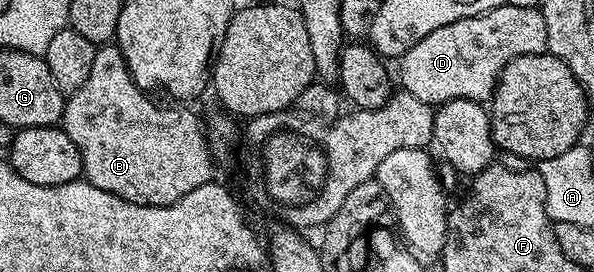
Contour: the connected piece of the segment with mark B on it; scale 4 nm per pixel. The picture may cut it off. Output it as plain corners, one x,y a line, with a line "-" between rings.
115,45
97,46
94,53
94,65
90,65
90,77
86,77
86,81
78,90
71,92
67,96
64,104
64,117
62,126
64,132
70,137
70,141
74,141
74,145
78,145
78,153
82,157
82,165
84,166
83,178
87,182
92,183
98,189
106,189
106,193
114,193
118,197
122,197
131,203
138,205
146,205
147,207
165,207
171,203
177,203
182,197
186,197
186,193
194,193
194,189
198,189
202,185
213,182
212,163
214,156
209,150
209,142
206,134
205,124
200,123
200,119
192,111
187,111
184,105
168,105
172,107
159,107
156,103
151,103
149,96
136,84
134,77
130,77
130,69
126,65
126,61
122,57
119,47

